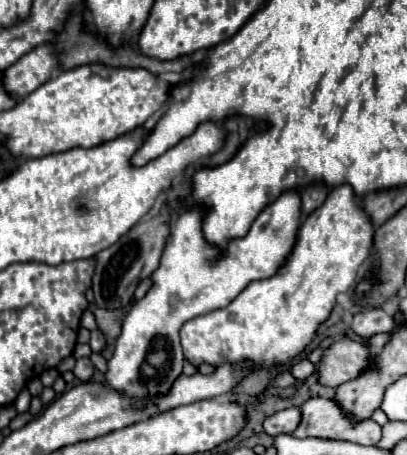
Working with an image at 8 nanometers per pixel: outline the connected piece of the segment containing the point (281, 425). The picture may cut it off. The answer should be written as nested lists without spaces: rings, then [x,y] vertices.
[[[287,408],[281,412],[275,412],[273,416],[265,418],[263,428],[269,436],[277,436],[277,434],[293,434],[293,430],[299,426],[301,422],[301,414],[299,408]]]

